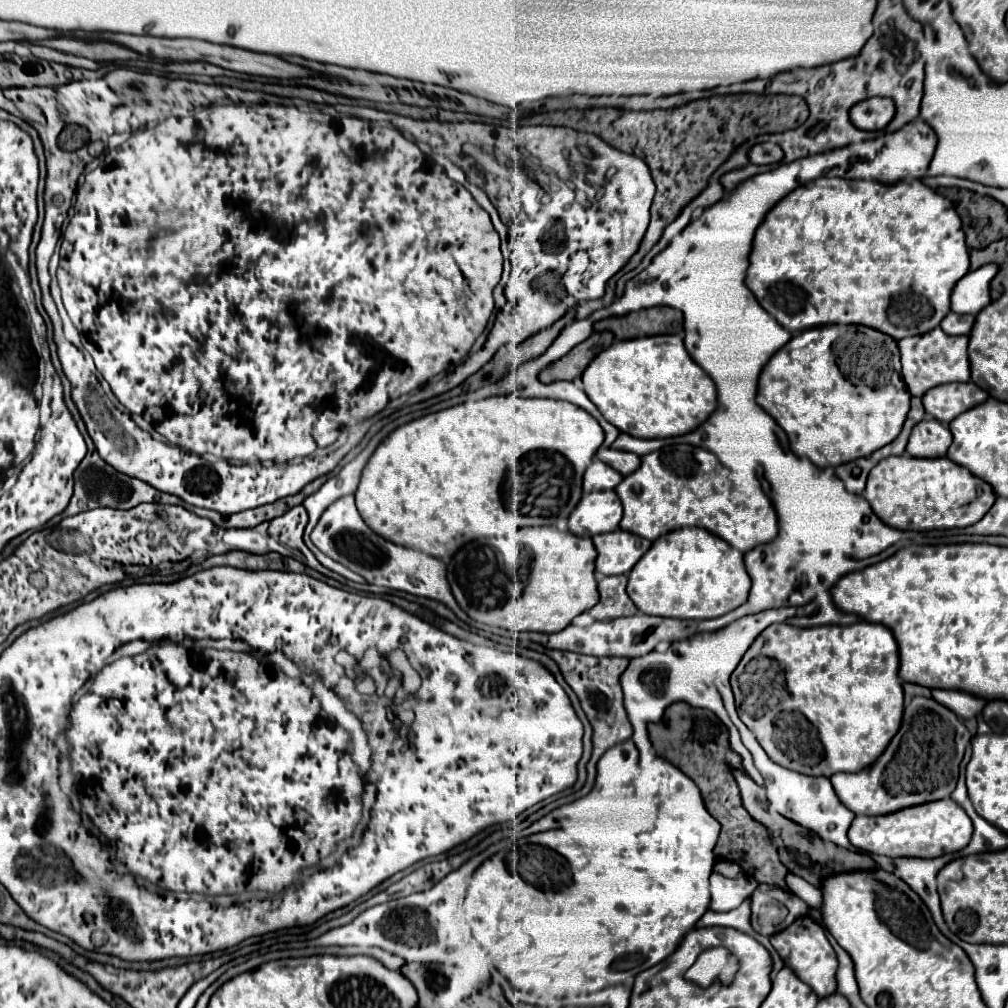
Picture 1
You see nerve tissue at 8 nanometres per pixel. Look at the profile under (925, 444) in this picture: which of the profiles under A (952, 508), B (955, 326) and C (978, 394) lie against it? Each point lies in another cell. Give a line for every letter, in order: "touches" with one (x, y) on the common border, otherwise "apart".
A: touches (924, 457)
B: apart
C: touches (936, 420)

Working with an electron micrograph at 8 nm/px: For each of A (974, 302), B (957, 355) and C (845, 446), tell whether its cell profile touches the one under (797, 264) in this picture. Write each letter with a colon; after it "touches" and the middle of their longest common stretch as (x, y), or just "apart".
A: touches (953, 290)
B: touches (919, 334)
C: touches (849, 324)

